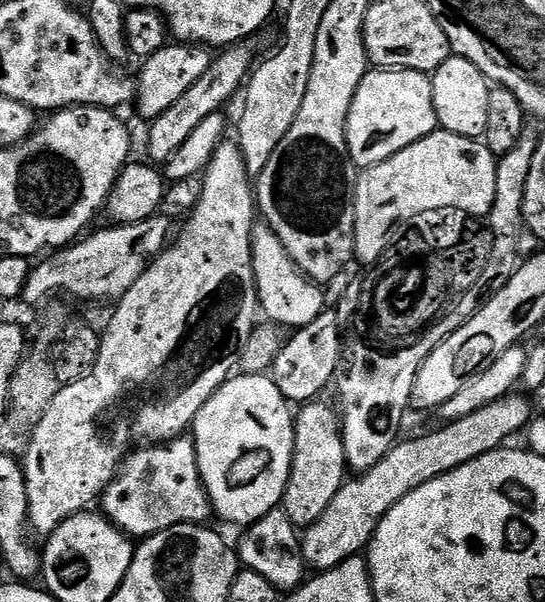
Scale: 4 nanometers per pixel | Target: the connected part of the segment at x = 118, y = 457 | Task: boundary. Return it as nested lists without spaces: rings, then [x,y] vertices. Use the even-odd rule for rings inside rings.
[[[224,140],[216,148],[212,160],[206,165],[201,175],[202,191],[198,194],[198,203],[182,230],[182,235],[175,237],[158,257],[150,263],[145,272],[136,280],[132,288],[124,292],[114,307],[114,315],[106,326],[106,334],[101,335],[98,344],[98,359],[94,361],[94,369],[84,375],[80,380],[67,382],[52,396],[52,404],[44,412],[40,424],[36,424],[33,436],[24,455],[24,469],[26,472],[26,491],[28,492],[28,523],[29,529],[35,535],[48,536],[64,524],[72,516],[83,513],[87,508],[99,501],[106,493],[115,478],[118,477],[127,461],[128,455],[139,444],[165,444],[181,438],[193,427],[196,416],[204,404],[219,388],[224,385],[227,378],[235,373],[238,366],[238,353],[242,351],[244,340],[253,332],[260,321],[260,307],[257,294],[257,284],[253,276],[253,232],[256,225],[256,194],[252,189],[252,176],[246,170],[244,156],[240,152],[237,141]]]

